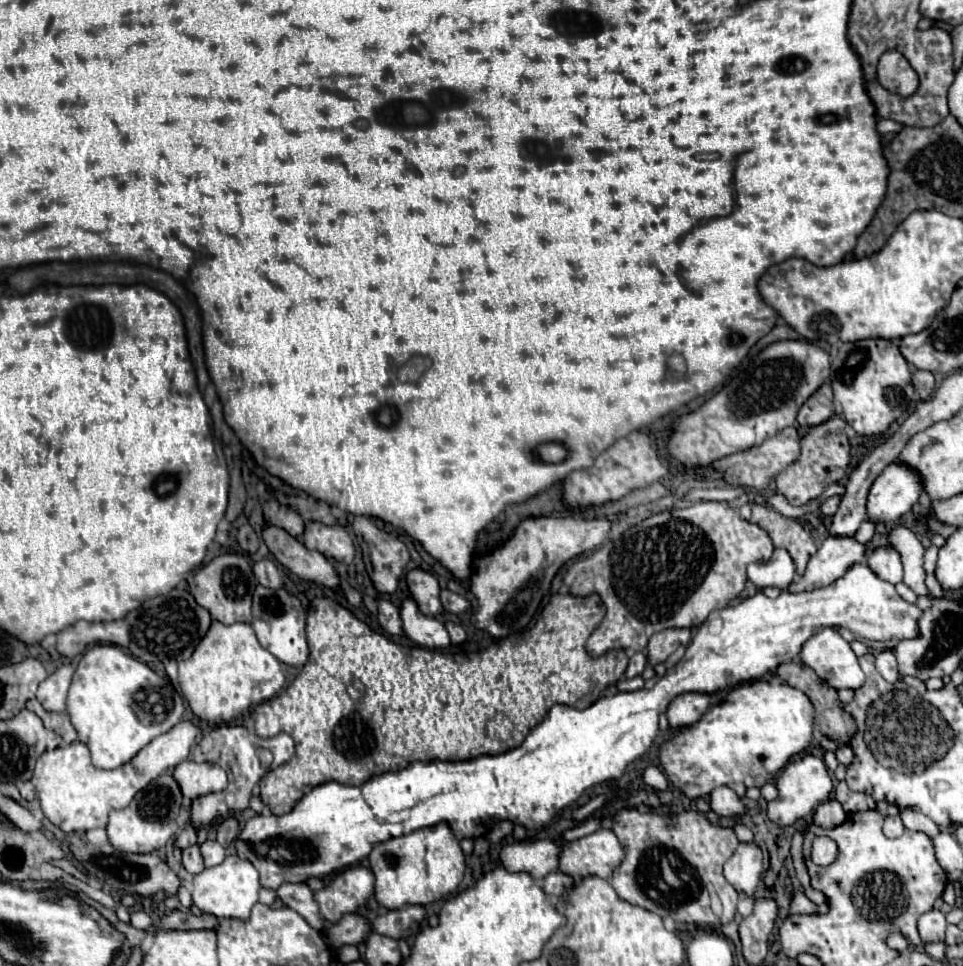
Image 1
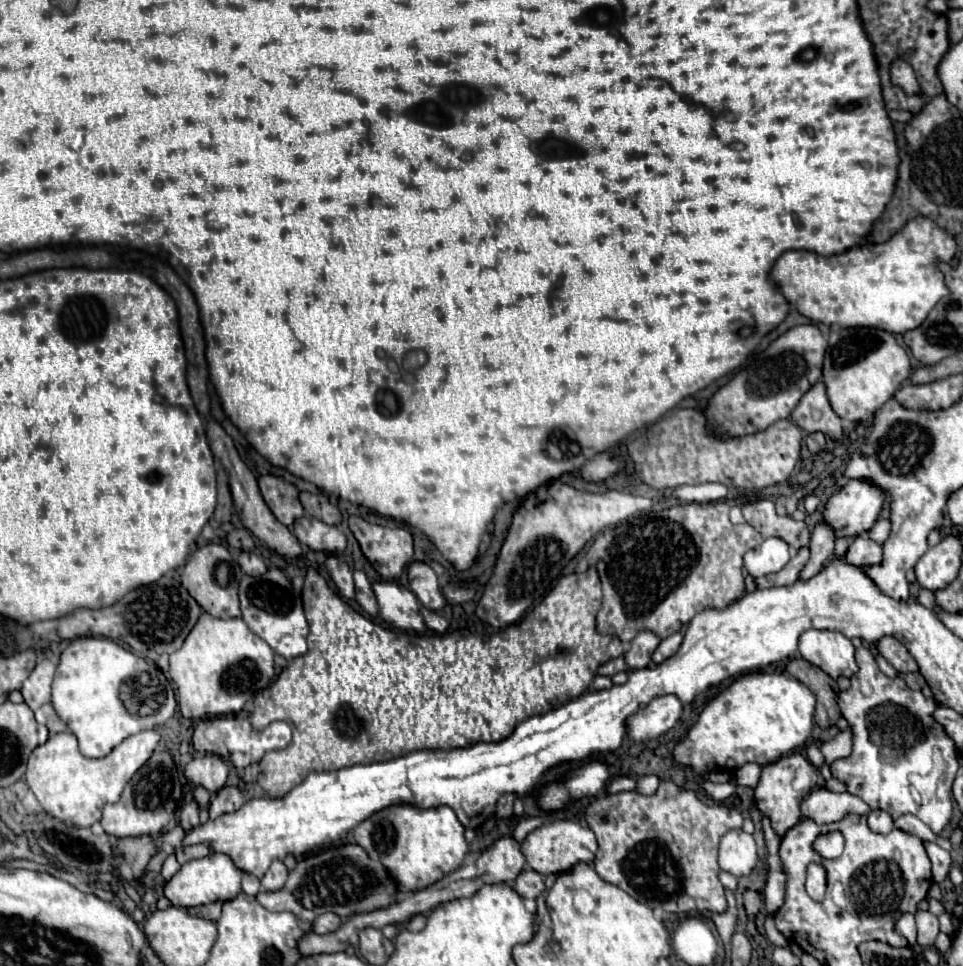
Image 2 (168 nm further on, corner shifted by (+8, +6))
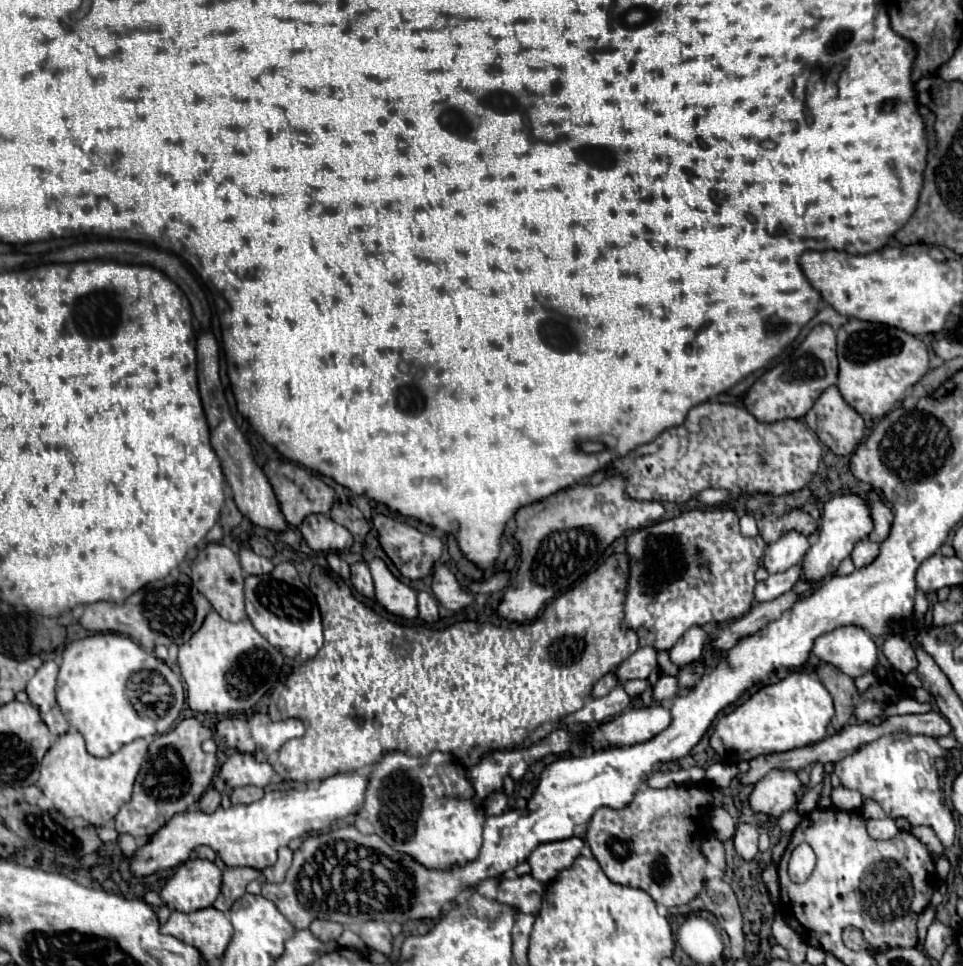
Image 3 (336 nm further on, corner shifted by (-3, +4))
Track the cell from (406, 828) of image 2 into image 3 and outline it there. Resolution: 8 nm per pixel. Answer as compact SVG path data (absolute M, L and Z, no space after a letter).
M386 752L370 772L366 802L354 826L362 834L376 834L394 850L416 858L428 870L450 870L478 858L482 846L484 810L472 802L474 790L454 756L432 752L426 758Z

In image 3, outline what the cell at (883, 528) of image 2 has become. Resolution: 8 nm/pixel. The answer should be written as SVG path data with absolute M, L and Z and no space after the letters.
M870 492L868 502L870 502L870 510L872 510L872 520L874 520L874 530L870 532L868 538L872 542L880 544L884 538L888 538L894 516L892 516L892 510L874 492Z

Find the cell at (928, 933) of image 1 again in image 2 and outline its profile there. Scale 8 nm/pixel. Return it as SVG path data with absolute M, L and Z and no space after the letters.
M917 912L917 942L923 948L933 946L939 934L939 920L931 912Z

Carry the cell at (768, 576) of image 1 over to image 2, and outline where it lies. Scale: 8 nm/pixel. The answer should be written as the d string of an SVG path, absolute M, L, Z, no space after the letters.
M767 538L745 554L745 568L751 576L767 576L779 572L789 562L789 544L781 538Z

